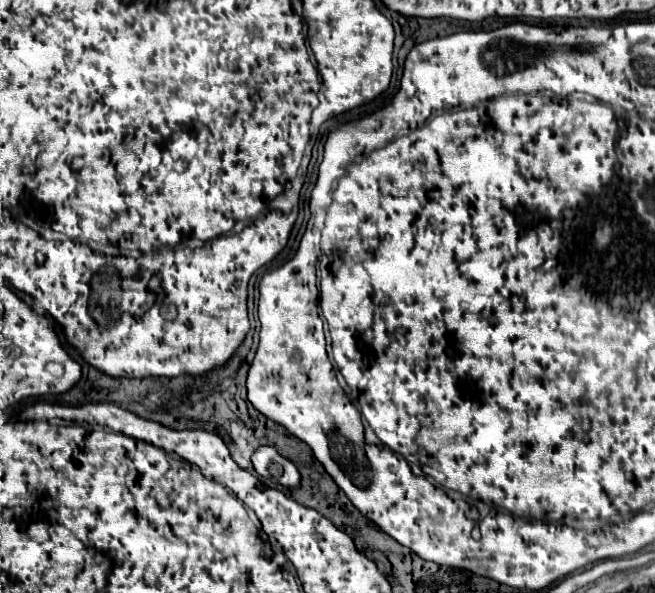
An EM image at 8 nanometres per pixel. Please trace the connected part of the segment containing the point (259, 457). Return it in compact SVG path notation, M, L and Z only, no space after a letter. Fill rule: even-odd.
M260 446L252 454L252 464L258 476L270 478L276 484L282 484L288 488L294 488L300 484L300 472L296 470L296 466L284 456L280 456L278 450L272 446Z

